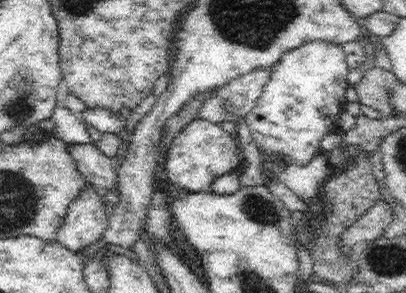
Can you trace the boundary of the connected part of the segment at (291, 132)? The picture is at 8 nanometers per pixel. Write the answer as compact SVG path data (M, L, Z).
M316 38L287 52L277 63L272 80L263 90L262 98L244 119L258 147L261 146L262 156L304 165L314 158L320 152L320 142L328 134L339 131L338 118L348 103L345 92L350 86L346 79L349 71L345 48L334 40Z

